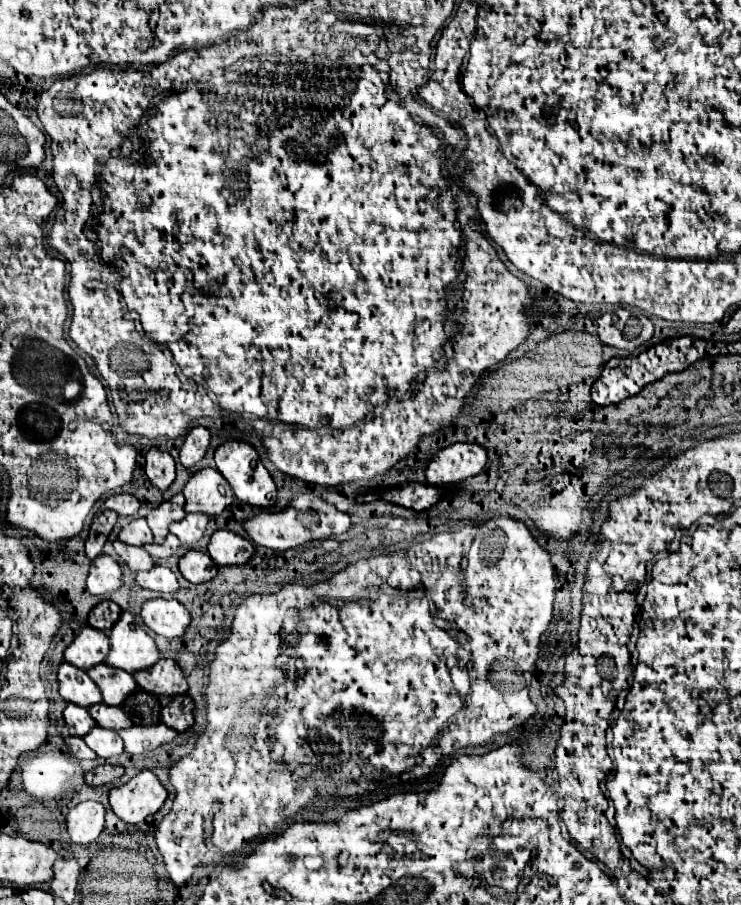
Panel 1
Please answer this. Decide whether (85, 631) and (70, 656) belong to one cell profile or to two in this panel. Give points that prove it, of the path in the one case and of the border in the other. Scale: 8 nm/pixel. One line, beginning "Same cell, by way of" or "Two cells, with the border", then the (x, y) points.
Same cell, by way of (81, 644)

